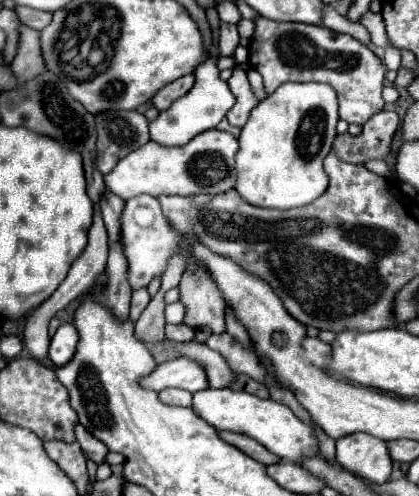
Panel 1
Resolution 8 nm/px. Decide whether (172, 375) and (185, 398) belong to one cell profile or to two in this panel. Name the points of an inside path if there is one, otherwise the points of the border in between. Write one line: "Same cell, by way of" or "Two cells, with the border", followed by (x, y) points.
Two cells, with the border (158, 393), (161, 393), (163, 390), (166, 390), (167, 388), (180, 388), (181, 390), (188, 390), (189, 392), (193, 393)

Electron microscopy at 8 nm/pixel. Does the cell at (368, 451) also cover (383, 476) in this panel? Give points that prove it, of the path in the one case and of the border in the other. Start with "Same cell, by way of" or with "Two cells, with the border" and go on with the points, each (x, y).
Same cell, by way of (368, 468)

